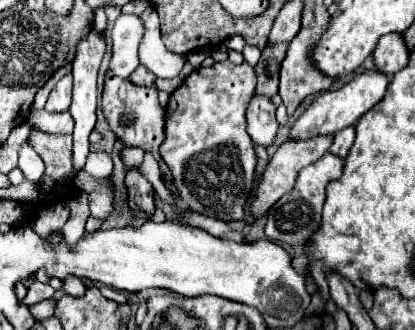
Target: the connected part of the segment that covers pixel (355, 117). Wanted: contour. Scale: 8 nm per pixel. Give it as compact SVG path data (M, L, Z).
M365 71L361 75L357 75L353 81L349 81L347 85L343 85L339 91L325 91L321 93L309 107L307 111L293 123L291 131L289 131L289 139L295 141L303 141L315 135L333 135L349 125L355 125L359 121L361 115L365 115L371 107L375 107L385 91L387 91L387 77L383 73L377 71Z

